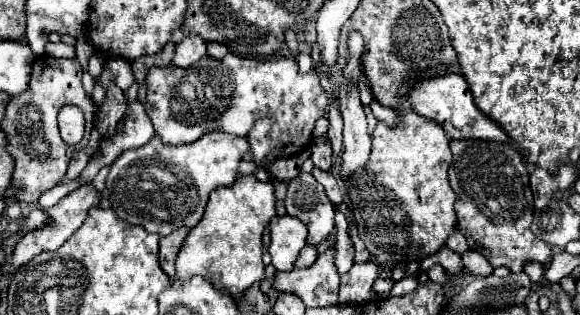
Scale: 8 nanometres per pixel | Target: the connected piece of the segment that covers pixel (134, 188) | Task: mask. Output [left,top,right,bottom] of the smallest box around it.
[107,133,249,237]

